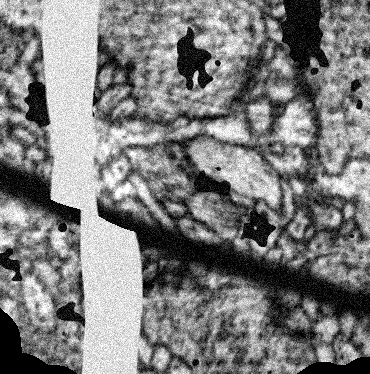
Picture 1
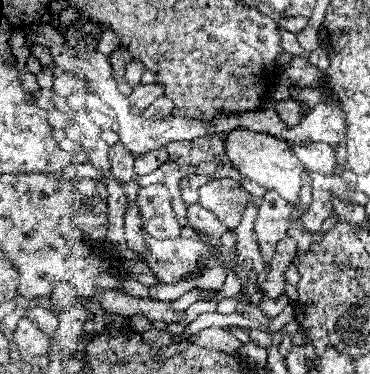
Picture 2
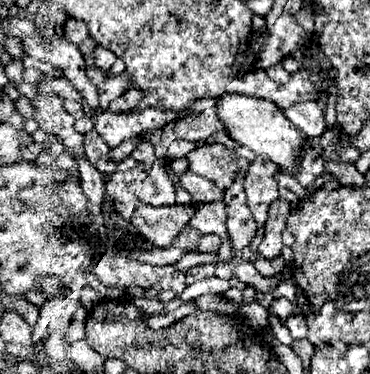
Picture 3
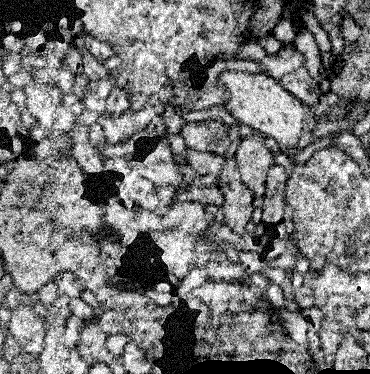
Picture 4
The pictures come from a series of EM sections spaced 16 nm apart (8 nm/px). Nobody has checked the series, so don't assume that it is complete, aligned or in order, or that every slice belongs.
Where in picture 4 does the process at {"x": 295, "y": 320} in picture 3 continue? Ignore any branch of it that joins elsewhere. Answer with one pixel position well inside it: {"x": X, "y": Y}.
{"x": 303, "y": 296}

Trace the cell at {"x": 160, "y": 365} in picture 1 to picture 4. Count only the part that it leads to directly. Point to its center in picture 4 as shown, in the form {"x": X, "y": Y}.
{"x": 116, "y": 345}

